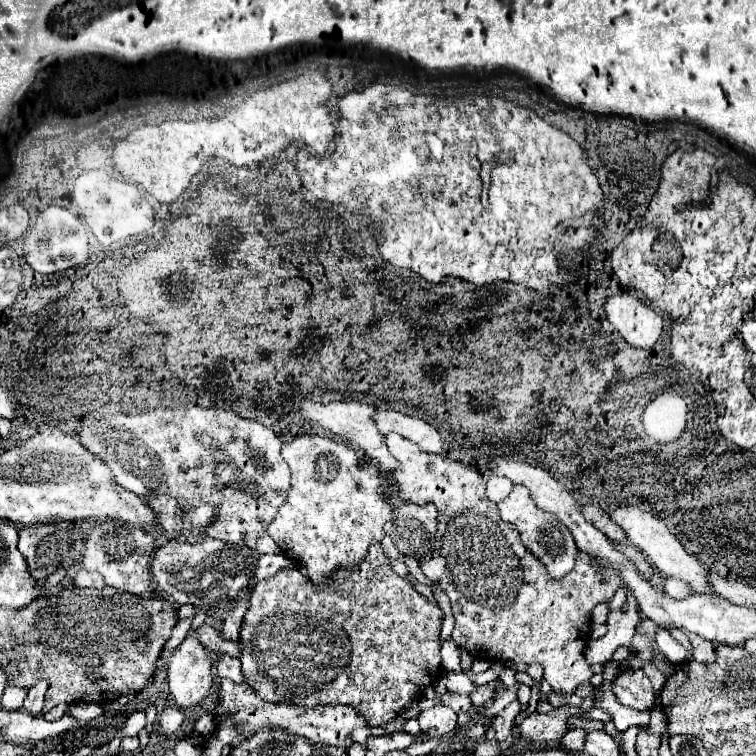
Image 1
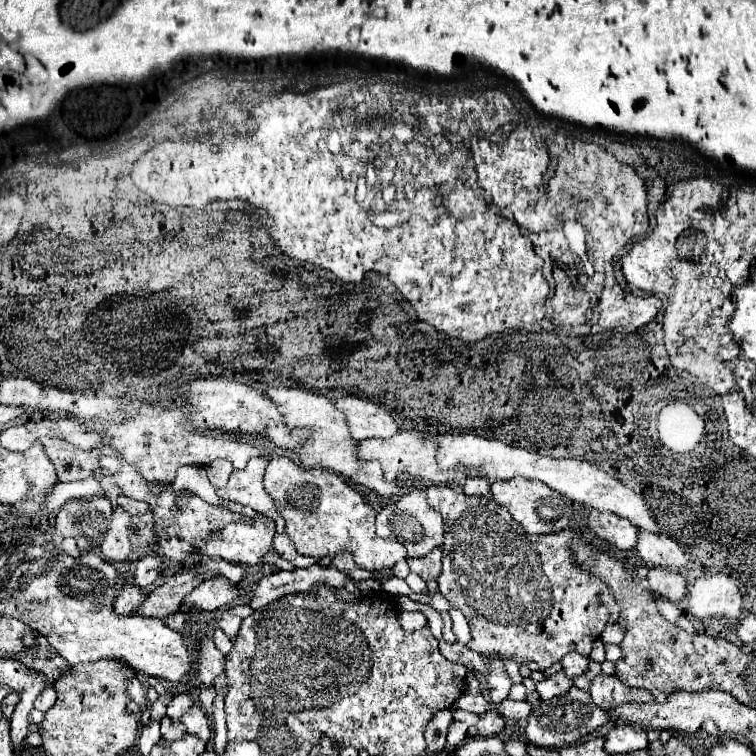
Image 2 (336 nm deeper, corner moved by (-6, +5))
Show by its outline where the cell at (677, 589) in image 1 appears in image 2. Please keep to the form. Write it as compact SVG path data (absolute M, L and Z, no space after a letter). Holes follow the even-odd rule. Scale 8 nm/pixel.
M704 575L694 581L686 593L686 611L698 619L706 617L728 617L734 619L742 613L742 595L728 575Z

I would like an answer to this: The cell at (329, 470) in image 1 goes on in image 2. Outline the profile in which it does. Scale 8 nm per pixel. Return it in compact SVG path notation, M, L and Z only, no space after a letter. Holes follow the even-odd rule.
M280 455L272 457L268 463L264 483L286 521L288 537L294 541L300 555L324 557L350 549L358 567L368 571L386 569L404 559L404 545L396 539L382 539L376 535L376 511L364 501L364 495L350 487L340 475L332 471L314 473L314 469L290 467L290 457Z

